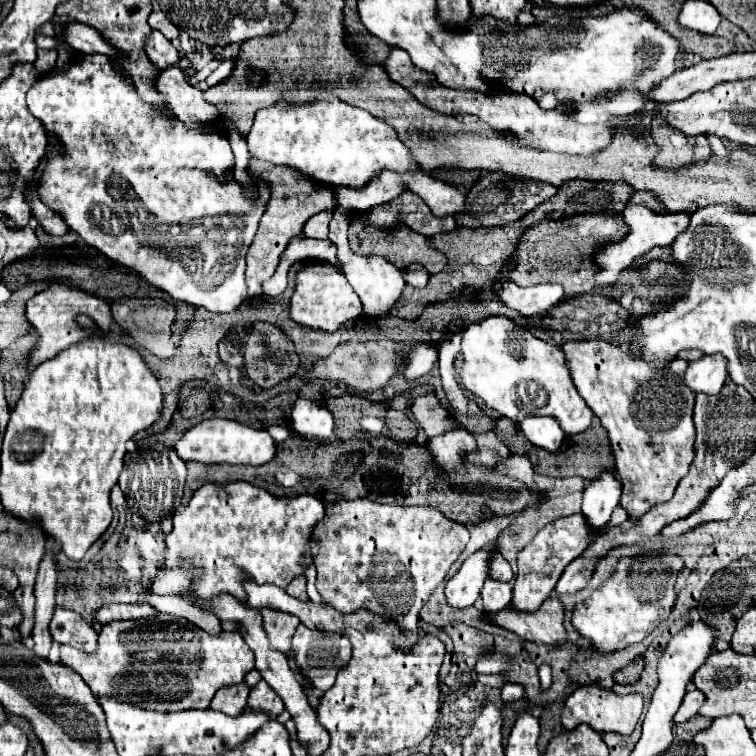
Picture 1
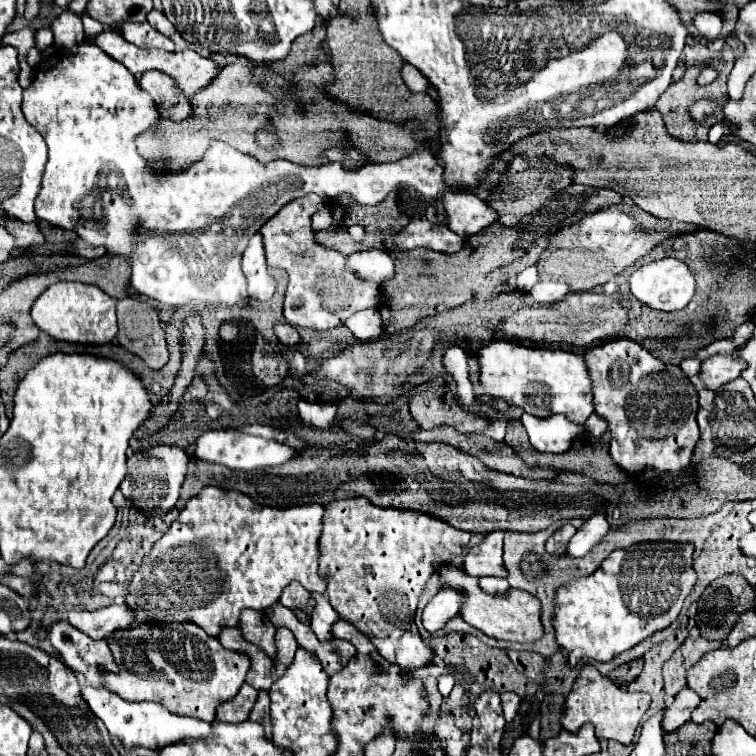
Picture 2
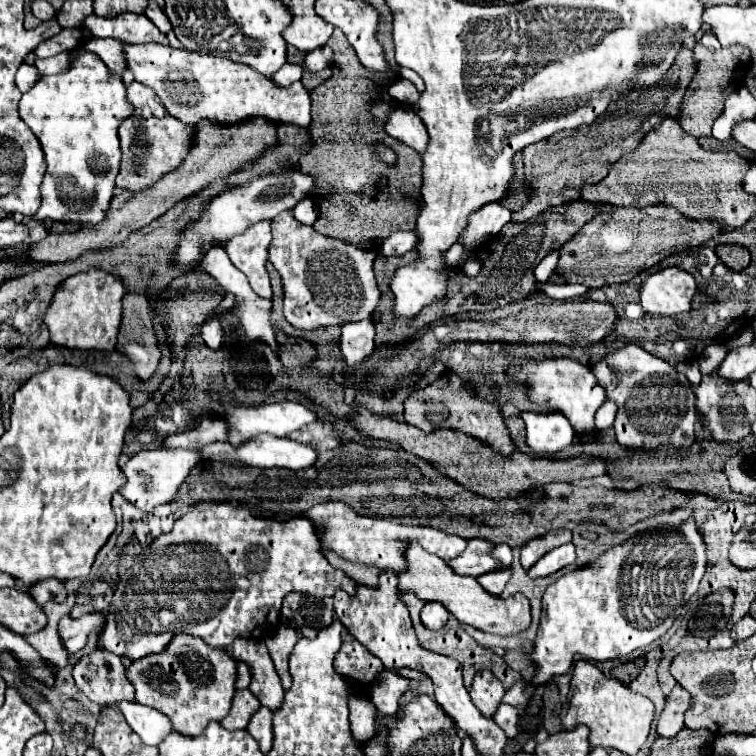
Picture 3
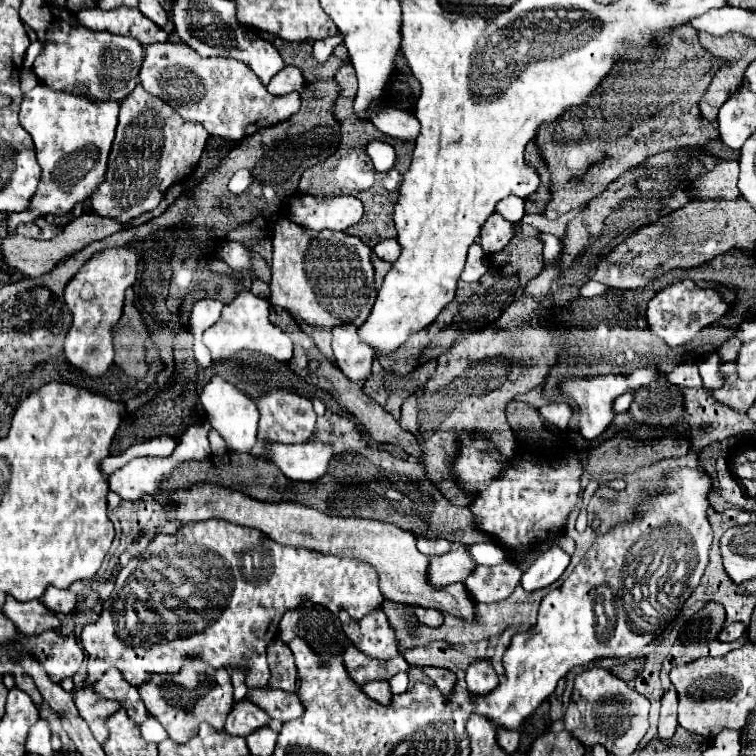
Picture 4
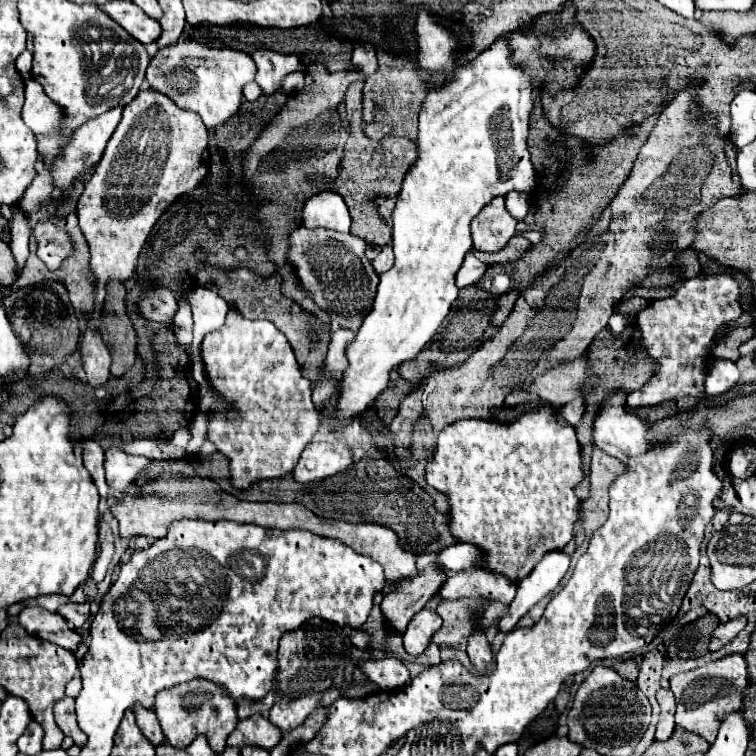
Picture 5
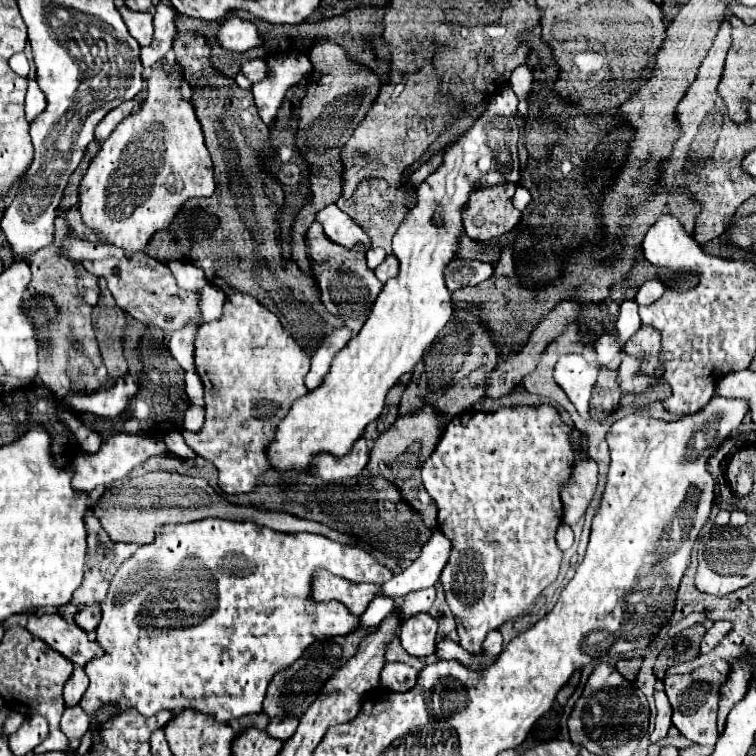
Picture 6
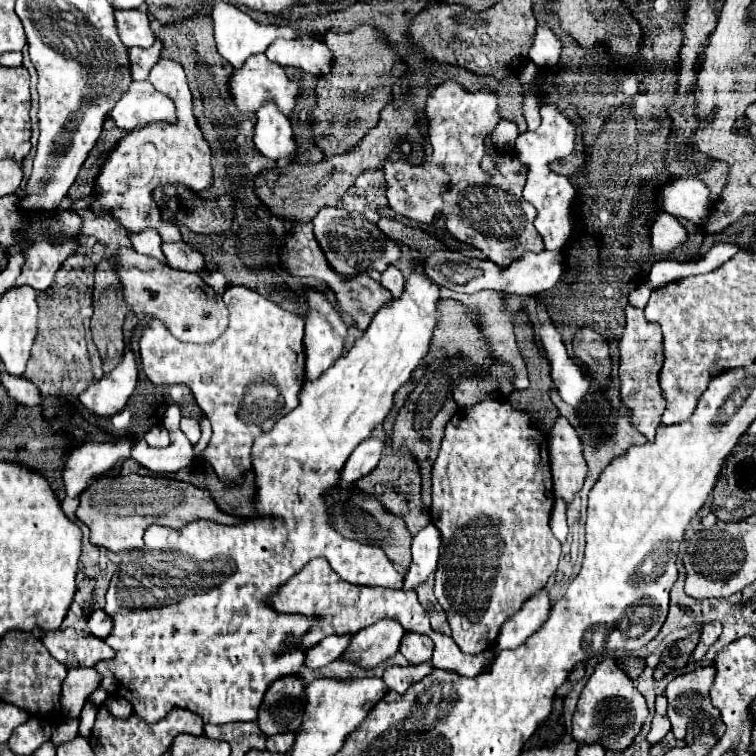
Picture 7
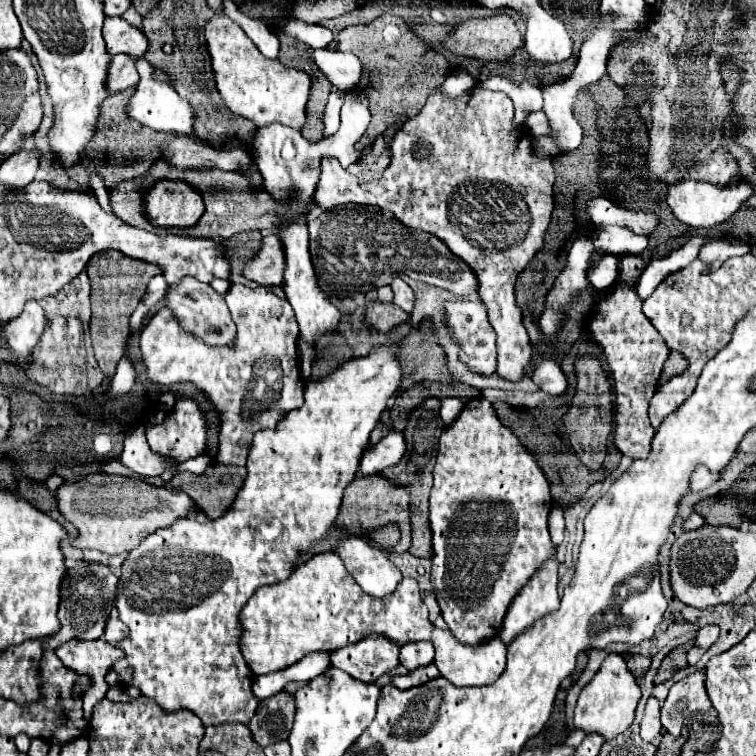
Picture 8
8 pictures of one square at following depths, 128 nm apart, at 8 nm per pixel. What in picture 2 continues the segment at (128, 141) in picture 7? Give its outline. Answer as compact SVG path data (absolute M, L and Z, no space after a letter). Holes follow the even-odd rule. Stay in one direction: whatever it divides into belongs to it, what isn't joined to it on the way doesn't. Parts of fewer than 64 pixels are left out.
M150 70L138 78L138 84L158 104L162 118L179 122L192 114L192 104L186 100L186 94L178 90L178 84L174 84L174 78L170 78L168 74ZM58 282L50 286L32 306L34 324L54 340L80 344L108 344L116 332L116 300L98 286L82 282Z

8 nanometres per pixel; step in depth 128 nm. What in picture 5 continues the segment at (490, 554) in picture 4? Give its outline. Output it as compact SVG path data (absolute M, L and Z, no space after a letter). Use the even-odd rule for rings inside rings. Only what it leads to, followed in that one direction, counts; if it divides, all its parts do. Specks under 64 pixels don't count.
M458 542L440 552L438 564L448 574L458 574L462 570L472 570L476 558L478 558L478 550L474 550L474 546L466 546L464 542Z

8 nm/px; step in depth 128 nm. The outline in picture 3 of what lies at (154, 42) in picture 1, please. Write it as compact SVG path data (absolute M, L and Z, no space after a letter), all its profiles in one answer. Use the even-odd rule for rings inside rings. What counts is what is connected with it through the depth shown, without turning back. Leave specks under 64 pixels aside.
M93 13L84 20L84 26L96 38L114 38L128 44L168 44L168 38L144 14L124 13L114 17L100 17Z

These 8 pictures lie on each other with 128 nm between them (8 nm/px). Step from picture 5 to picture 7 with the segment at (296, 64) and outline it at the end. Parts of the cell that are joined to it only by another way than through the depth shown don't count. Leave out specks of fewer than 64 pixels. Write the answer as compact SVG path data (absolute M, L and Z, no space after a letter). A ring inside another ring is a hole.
M264 102L262 108L256 112L256 134L254 144L256 148L272 160L292 160L298 152L294 142L294 132L290 126L290 120L280 114L278 106L274 102Z

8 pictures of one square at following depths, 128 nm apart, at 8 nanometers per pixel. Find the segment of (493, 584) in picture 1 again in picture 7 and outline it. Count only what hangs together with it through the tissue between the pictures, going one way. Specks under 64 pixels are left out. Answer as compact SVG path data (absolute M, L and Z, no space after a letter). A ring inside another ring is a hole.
M382 618L382 622L360 630L352 638L344 656L360 662L360 666L364 668L372 668L396 654L404 632L406 630L402 630L400 622L394 622L392 618Z

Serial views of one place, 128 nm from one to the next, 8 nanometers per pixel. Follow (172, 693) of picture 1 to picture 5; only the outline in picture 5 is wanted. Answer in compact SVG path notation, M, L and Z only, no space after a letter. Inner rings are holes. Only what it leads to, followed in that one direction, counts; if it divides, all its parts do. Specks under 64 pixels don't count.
M194 678L190 682L172 686L170 690L160 690L154 700L154 712L160 720L166 742L170 742L176 748L184 748L198 734L206 734L210 746L214 750L222 750L226 746L228 734L238 724L234 700L228 698L228 694L226 694L226 690L222 690L222 686L214 686L214 682L206 682L204 678L200 678L200 680Z

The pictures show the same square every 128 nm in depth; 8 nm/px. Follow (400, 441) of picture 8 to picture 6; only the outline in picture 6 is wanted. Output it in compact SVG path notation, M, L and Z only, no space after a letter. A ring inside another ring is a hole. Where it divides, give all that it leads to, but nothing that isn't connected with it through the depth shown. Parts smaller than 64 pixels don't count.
M358 438L358 442L352 446L352 450L348 454L344 454L342 458L334 458L334 454L326 454L326 452L314 454L310 472L320 476L326 482L338 482L342 478L358 476L366 464L368 464L366 440Z

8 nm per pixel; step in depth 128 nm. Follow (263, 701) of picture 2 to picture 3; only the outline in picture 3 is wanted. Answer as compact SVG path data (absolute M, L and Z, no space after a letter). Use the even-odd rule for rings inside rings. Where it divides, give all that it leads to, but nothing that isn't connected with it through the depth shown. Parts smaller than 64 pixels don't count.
M260 706L254 712L254 716L250 718L250 724L248 724L246 730L260 744L260 750L264 754L268 754L270 748L272 748L272 710L266 710L264 706Z

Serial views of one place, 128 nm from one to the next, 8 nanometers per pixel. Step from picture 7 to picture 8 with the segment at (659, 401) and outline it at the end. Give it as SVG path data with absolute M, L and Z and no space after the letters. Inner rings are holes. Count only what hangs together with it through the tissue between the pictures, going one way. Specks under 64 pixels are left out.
M624 256L620 266L620 282L616 290L598 302L592 320L588 324L588 336L604 348L604 360L610 368L610 378L616 392L616 438L614 444L622 454L630 458L646 458L652 450L652 438L656 430L648 420L648 404L658 388L662 364L670 350L664 344L660 332L642 312L642 300L636 294L636 280L646 268L640 256Z

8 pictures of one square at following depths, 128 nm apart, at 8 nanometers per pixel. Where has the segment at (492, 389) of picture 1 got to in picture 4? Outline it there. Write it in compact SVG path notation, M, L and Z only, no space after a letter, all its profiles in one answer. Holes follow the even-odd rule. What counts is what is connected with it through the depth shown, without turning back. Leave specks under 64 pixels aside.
M638 368L634 370L628 378L626 376L616 376L616 374L606 374L606 376L586 376L586 378L578 378L578 376L570 376L570 378L564 378L558 386L558 390L568 396L570 400L576 402L578 406L578 426L580 426L580 434L586 438L586 440L594 440L598 438L606 426L612 422L612 402L624 394L624 392L632 392L642 386L642 384L648 384L656 380L657 374L655 370L650 368Z

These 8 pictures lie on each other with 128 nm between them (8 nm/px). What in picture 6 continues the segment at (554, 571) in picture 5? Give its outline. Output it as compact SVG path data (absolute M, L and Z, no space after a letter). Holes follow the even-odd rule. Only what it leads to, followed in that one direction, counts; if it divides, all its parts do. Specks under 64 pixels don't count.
M492 630L484 642L484 656L498 656L504 644L504 636L500 630Z

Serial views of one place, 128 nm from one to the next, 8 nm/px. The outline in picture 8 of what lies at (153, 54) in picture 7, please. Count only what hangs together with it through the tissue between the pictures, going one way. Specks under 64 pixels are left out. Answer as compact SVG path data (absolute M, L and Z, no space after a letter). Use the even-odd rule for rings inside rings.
M118 54L112 58L110 64L110 74L106 86L112 92L122 92L126 88L134 88L138 84L138 70L136 70L138 58L126 58L126 54Z

